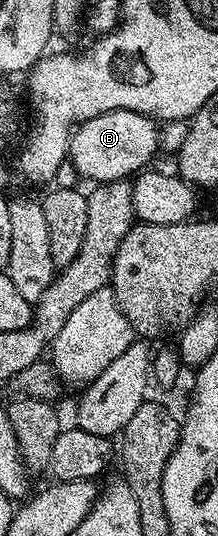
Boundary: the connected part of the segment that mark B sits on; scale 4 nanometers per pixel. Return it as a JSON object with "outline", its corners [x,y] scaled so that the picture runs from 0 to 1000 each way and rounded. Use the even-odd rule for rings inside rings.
{"outline":[[[573,203],[486,207],[468,215],[431,215],[431,222],[372,226],[330,243],[330,257],[312,263],[312,300],[349,313],[358,328],[390,330],[394,336],[422,338],[417,341],[560,338],[674,317],[702,306],[697,291],[734,278],[739,246],[739,235],[702,220],[647,211],[578,207]]]}

